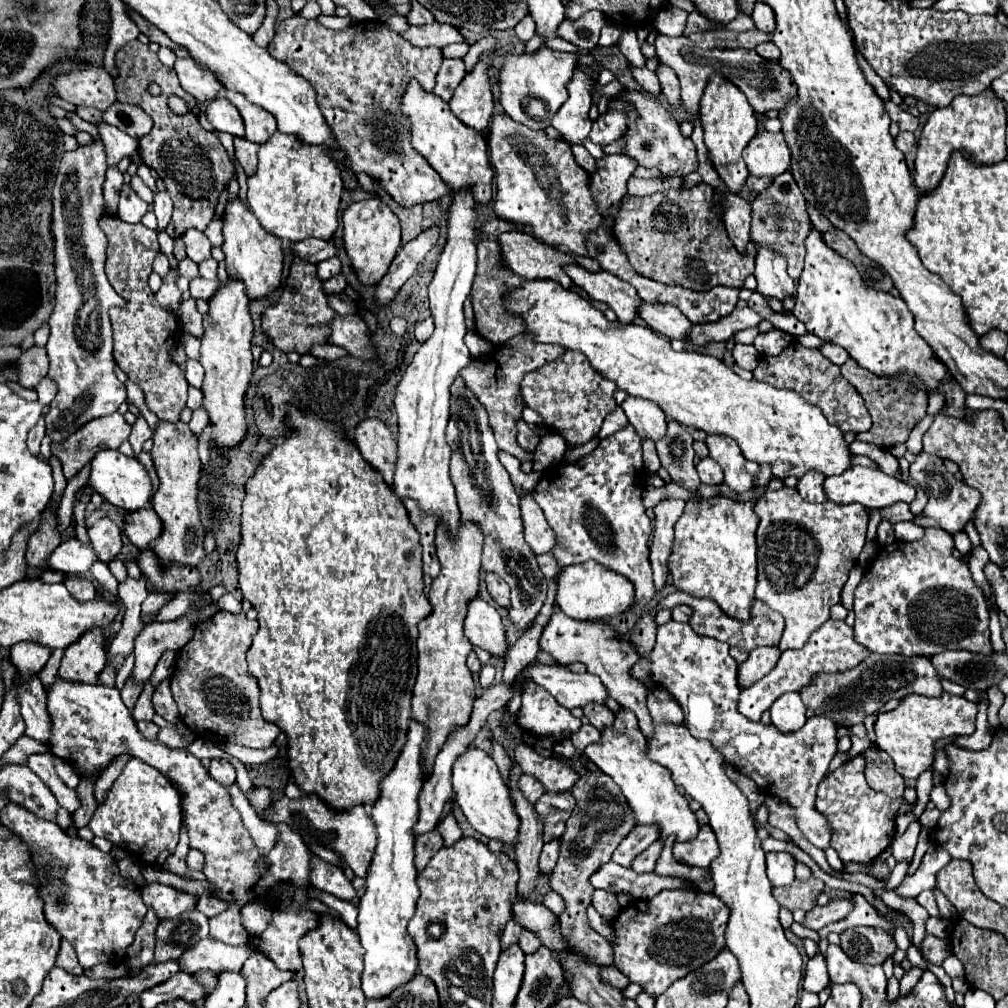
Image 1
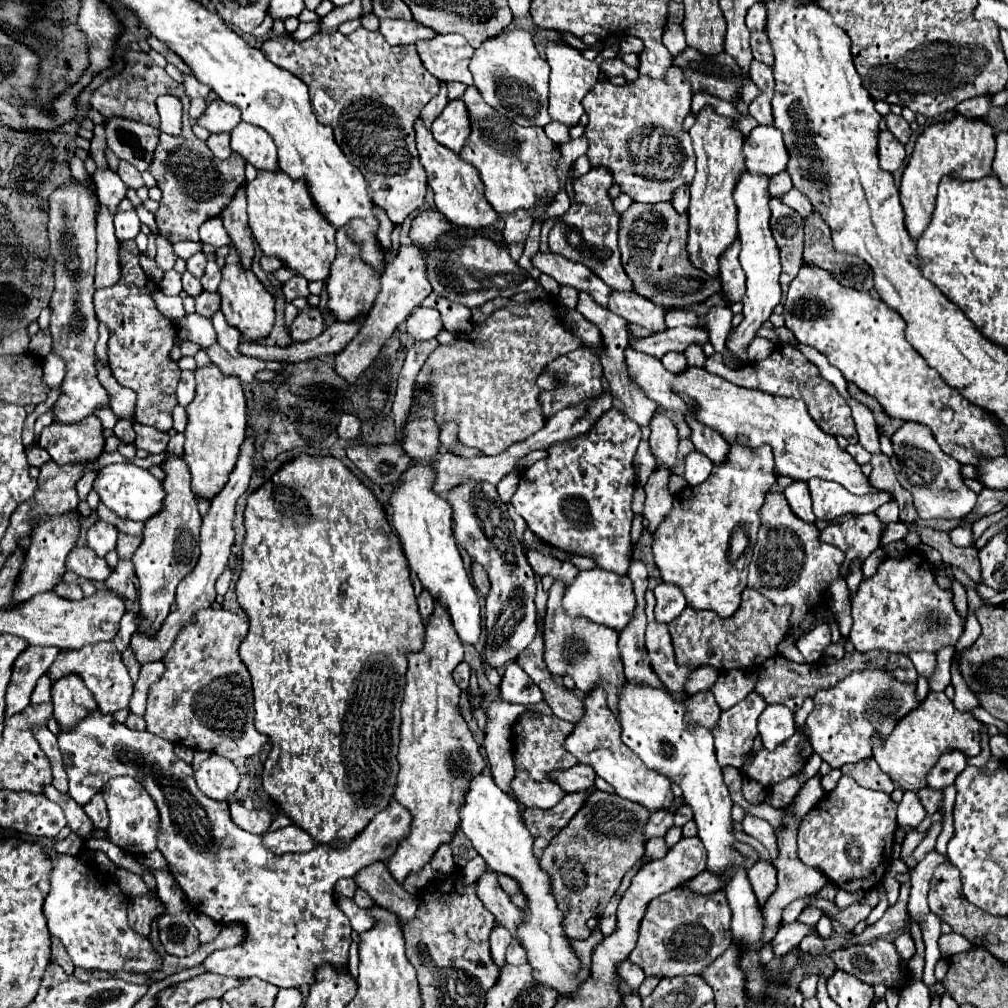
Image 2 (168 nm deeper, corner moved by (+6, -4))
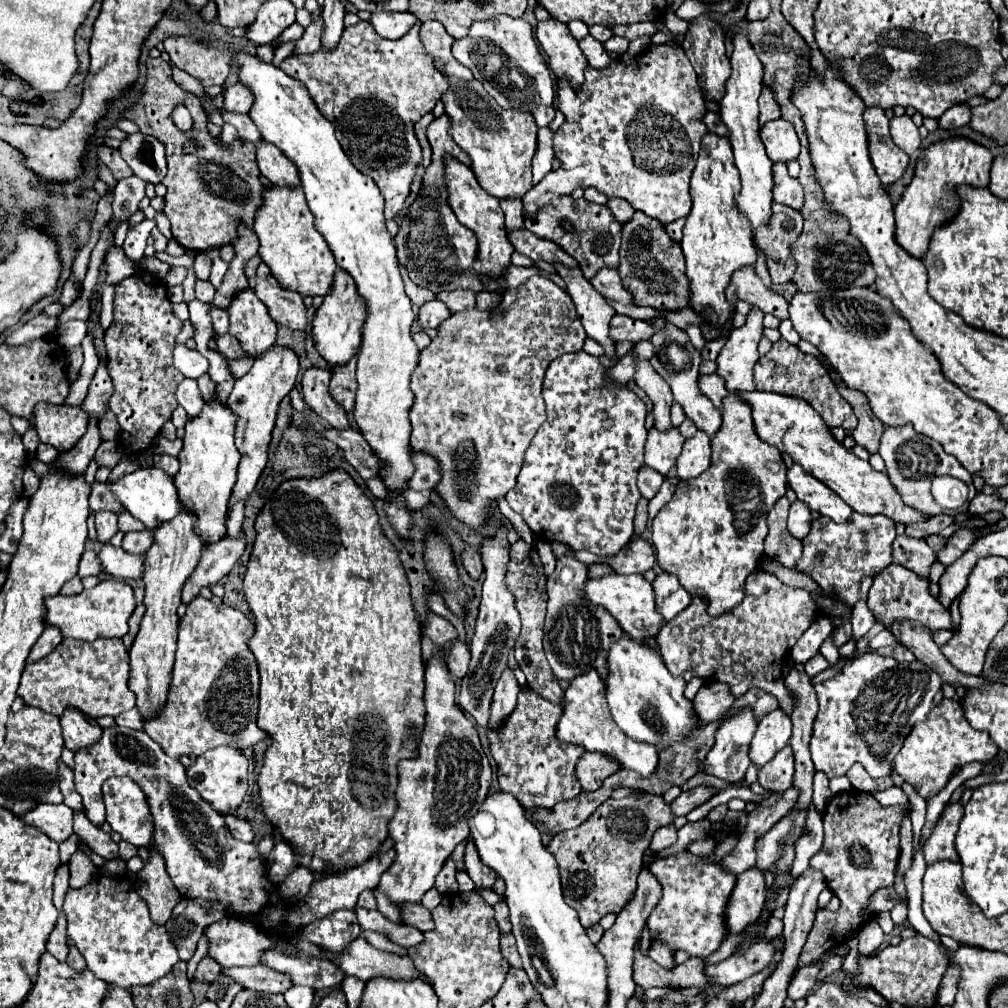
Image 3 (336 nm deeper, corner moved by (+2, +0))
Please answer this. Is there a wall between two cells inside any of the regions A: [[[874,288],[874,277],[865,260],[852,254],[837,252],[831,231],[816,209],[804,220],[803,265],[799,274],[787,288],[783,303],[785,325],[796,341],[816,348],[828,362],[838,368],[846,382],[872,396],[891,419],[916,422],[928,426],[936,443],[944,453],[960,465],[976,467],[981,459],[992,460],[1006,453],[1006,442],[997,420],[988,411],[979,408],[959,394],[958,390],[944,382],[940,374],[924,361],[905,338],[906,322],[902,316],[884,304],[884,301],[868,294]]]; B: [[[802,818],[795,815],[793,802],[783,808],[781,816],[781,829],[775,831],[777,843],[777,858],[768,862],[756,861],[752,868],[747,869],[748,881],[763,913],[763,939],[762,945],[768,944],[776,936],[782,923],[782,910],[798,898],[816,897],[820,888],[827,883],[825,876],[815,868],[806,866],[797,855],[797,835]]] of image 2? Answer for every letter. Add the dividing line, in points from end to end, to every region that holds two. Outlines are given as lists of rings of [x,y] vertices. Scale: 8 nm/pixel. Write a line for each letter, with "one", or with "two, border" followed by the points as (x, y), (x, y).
A: two, border (803, 264), (821, 267), (840, 284), (867, 292)
B: two, border (771, 861), (770, 863), (775, 870), (776, 885), (773, 892), (760, 906)

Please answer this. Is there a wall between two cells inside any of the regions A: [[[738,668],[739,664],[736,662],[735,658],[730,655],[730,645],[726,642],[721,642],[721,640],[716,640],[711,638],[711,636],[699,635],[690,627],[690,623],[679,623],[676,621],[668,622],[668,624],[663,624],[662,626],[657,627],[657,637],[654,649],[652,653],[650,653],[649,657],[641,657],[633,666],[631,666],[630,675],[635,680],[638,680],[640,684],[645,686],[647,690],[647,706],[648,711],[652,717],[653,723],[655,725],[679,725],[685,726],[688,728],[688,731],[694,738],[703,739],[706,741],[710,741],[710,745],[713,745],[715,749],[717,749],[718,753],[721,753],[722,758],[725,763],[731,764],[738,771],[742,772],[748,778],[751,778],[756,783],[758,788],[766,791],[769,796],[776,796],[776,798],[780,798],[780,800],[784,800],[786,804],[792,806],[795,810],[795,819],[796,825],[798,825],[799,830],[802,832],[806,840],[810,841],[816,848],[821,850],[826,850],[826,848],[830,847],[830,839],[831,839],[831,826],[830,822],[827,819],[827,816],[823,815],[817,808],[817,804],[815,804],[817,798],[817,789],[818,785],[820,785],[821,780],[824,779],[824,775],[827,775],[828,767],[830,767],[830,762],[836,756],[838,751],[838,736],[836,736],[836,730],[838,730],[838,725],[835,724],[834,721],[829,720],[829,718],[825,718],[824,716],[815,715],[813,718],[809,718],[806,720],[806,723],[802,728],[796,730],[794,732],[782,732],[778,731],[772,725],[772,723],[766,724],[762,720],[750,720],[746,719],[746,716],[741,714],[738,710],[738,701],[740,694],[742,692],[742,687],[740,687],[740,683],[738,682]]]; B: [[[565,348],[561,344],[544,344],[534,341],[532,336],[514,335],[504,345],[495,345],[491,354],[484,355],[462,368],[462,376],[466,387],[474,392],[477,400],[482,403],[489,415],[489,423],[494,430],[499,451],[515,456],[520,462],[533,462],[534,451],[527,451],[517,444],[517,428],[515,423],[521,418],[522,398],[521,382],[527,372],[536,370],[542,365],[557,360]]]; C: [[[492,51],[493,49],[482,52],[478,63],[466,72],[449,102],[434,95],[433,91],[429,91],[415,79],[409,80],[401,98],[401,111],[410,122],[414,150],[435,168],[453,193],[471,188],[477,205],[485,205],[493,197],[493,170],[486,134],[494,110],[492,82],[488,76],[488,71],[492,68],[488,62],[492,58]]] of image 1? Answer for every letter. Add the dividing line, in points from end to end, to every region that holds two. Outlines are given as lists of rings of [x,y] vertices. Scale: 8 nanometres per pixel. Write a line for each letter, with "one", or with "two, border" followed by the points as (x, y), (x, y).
A: two, border (647, 693), (657, 687), (663, 688), (680, 706), (684, 716), (684, 725)
B: one
C: two, border (449, 102), (449, 109), (463, 123), (478, 132), (482, 131), (485, 133)

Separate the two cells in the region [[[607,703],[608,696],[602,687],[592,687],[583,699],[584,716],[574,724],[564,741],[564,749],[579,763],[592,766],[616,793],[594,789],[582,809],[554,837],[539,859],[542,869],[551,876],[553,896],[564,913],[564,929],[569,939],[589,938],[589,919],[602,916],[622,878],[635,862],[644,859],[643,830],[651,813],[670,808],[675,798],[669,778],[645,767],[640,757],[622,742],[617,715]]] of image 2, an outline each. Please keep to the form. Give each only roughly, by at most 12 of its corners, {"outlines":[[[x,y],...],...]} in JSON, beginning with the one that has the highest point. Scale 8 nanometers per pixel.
{"outlines":[[[601,686],[564,749],[651,813],[670,808],[671,781],[622,742]],[[594,789],[545,848],[569,939],[644,859],[651,812]]]}

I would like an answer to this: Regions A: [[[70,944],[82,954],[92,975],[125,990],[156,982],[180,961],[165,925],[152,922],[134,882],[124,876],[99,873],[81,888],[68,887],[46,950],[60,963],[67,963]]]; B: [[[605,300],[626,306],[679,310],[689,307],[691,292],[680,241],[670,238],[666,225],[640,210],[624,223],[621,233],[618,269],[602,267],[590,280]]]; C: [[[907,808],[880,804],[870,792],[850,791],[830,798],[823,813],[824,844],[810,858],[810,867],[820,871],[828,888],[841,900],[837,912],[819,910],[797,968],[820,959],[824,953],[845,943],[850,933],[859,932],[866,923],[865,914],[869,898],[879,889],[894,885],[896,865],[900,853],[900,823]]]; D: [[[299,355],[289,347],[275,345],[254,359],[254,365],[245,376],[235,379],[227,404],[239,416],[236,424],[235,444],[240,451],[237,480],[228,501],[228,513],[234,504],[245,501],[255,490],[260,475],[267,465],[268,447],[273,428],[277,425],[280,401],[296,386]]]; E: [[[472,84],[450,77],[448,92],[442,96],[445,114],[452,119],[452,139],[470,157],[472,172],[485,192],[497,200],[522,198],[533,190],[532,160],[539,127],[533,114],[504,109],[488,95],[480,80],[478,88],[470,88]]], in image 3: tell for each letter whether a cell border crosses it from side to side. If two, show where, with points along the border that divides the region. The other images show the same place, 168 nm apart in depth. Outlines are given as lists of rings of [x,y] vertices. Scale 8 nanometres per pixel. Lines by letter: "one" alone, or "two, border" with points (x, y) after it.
A: two, border (60, 914), (64, 916), (66, 921), (66, 934), (70, 943)
B: two, border (617, 269), (621, 283), (631, 293), (637, 304)
C: one
D: one
E: one

